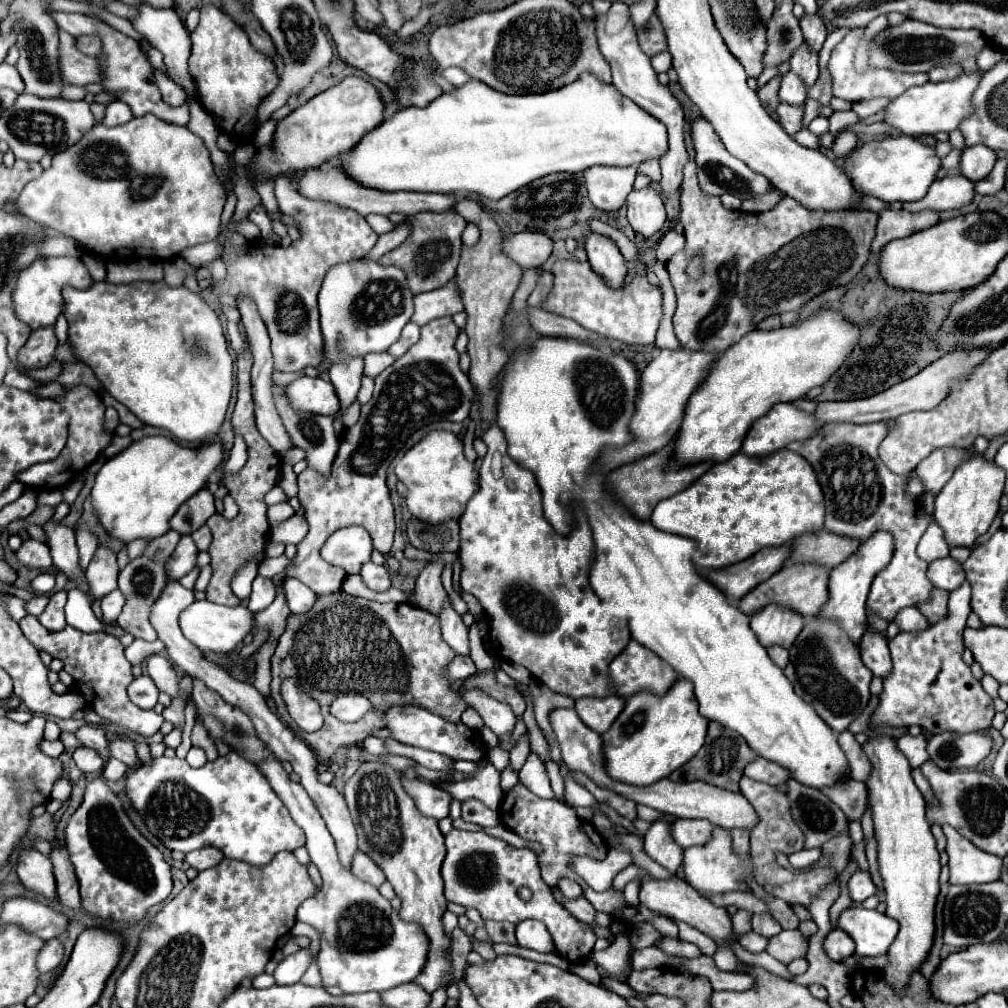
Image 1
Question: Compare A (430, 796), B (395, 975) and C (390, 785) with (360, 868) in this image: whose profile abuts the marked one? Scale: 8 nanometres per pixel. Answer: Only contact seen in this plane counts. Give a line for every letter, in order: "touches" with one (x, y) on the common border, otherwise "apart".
A: apart
B: touches (361, 880)
C: touches (374, 862)

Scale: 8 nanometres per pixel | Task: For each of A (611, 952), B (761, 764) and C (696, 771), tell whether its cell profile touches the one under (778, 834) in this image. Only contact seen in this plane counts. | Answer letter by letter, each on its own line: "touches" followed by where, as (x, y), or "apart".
A: apart
B: touches (759, 780)
C: touches (739, 783)

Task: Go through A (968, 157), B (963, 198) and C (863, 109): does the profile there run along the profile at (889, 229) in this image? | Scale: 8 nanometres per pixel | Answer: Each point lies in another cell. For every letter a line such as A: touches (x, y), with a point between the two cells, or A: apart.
A: apart
B: touches (923, 210)
C: apart

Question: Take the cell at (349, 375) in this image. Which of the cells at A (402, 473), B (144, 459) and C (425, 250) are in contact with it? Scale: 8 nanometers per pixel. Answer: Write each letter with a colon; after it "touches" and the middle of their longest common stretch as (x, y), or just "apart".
A: apart
B: apart
C: apart

